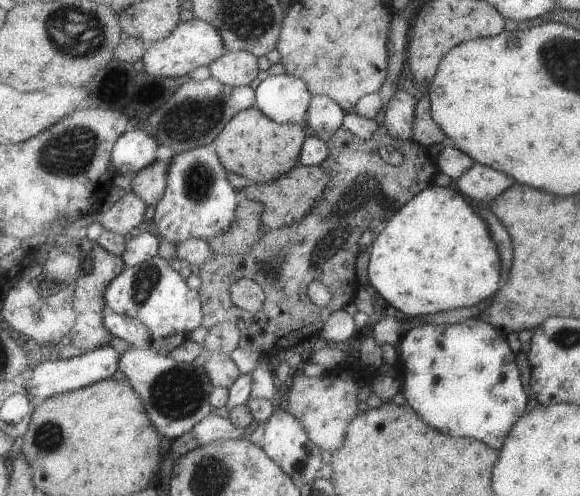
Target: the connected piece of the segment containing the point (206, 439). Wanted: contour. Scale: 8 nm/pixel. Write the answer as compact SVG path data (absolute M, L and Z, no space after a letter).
M209 414L191 431L200 445L207 445L217 439L238 440L248 439L251 429L237 427L230 418L223 418L216 414Z

